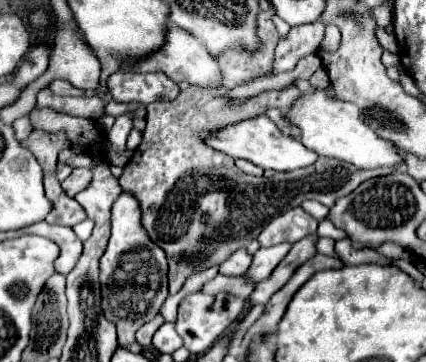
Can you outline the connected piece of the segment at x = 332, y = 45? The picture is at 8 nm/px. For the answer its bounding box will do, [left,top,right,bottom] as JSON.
[320,25,340,51]

